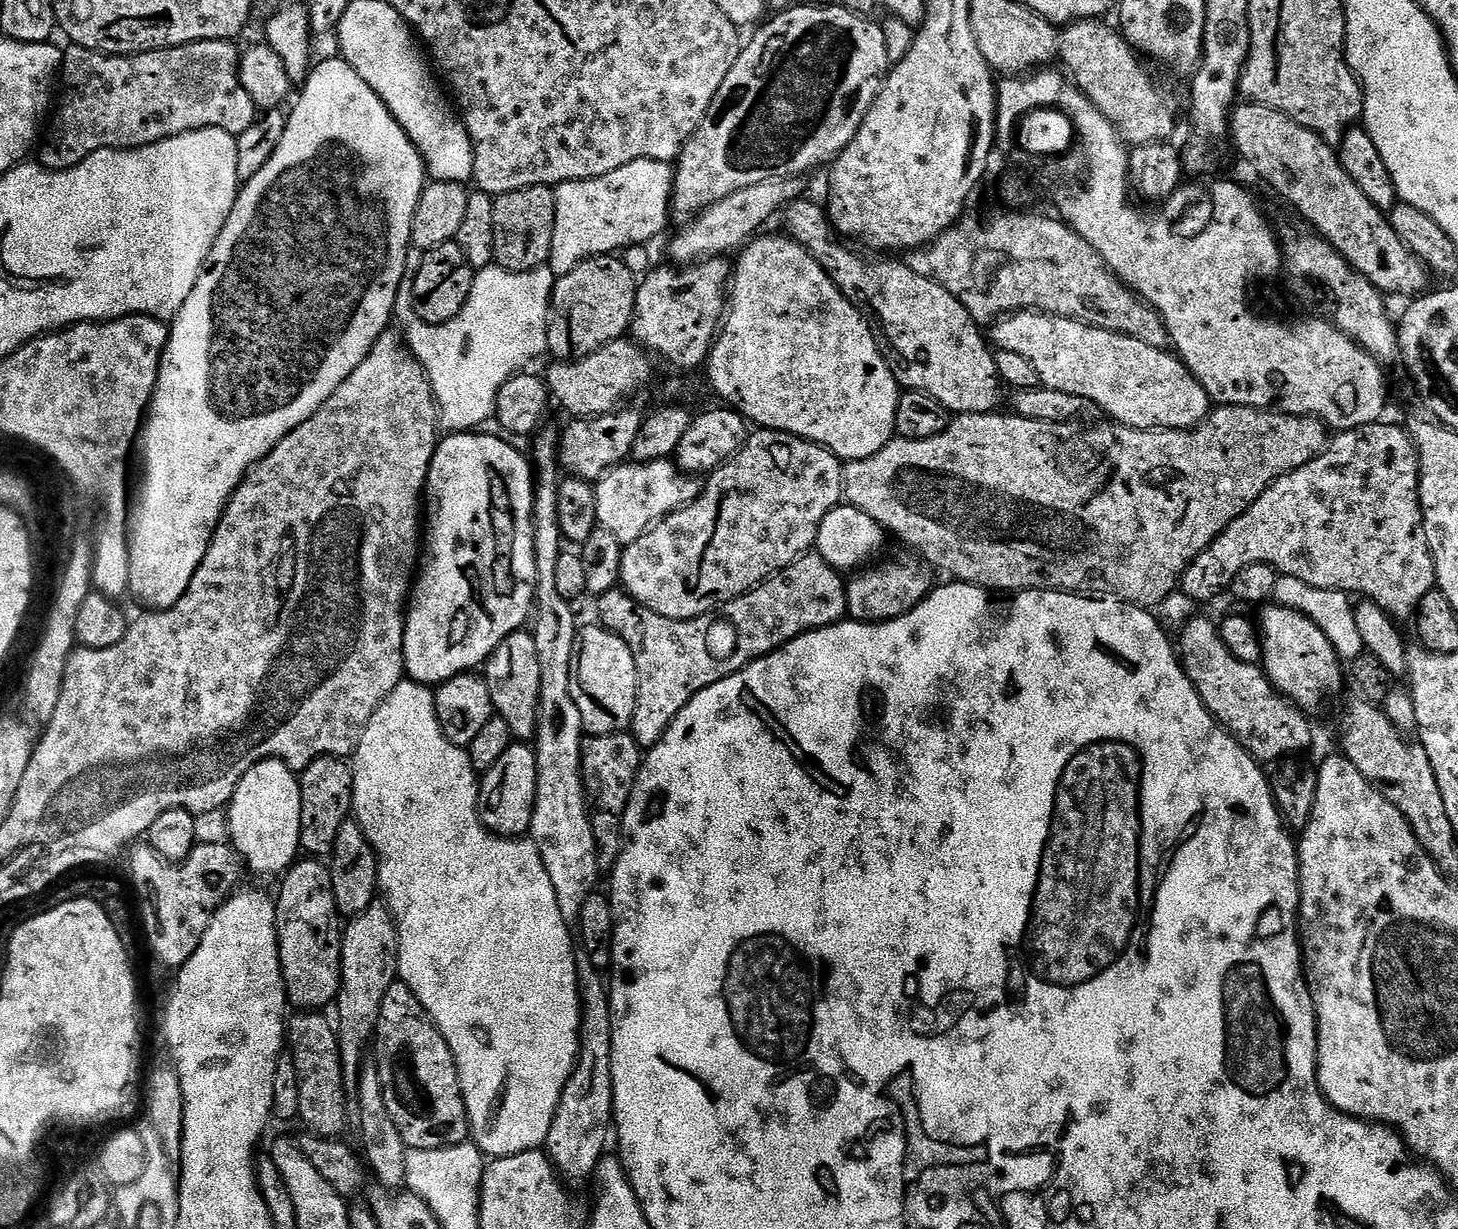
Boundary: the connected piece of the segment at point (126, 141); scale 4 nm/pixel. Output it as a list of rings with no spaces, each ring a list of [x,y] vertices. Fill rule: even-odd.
[[[203,40],[193,44],[183,44],[177,48],[163,48],[157,52],[139,52],[137,56],[110,56],[106,52],[95,52],[89,48],[72,46],[64,52],[64,62],[62,65],[62,88],[64,84],[64,105],[60,108],[60,113],[56,116],[56,125],[52,128],[52,137],[44,144],[44,153],[38,157],[39,163],[45,168],[52,168],[54,171],[66,171],[68,168],[76,168],[84,163],[86,158],[90,158],[98,150],[107,148],[138,148],[146,147],[148,144],[158,143],[160,140],[172,139],[187,132],[206,130],[207,128],[221,128],[228,131],[234,137],[246,134],[250,123],[248,115],[257,111],[254,98],[246,94],[246,86],[240,81],[240,59],[241,49],[236,49],[237,45],[231,40]]]

